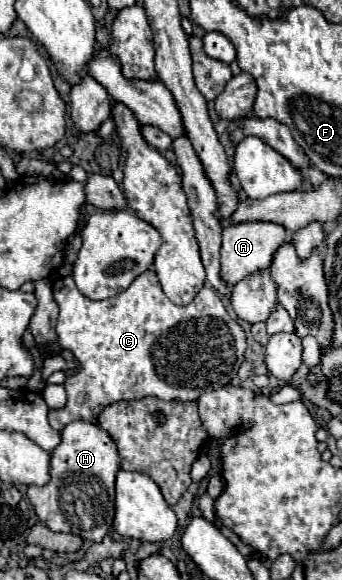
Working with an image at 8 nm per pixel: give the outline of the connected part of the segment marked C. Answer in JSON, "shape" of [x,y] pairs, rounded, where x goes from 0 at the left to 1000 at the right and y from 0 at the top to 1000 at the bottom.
{"shape":[[[436,464],[412,471],[365,502],[301,519],[249,516],[225,502],[208,478],[173,478],[155,488],[155,512],[173,526],[173,595],[178,602],[208,602],[237,629],[231,640],[184,660],[196,674],[196,698],[178,709],[143,712],[143,733],[167,743],[225,722],[284,729],[289,709],[342,691],[389,691],[430,681],[453,681],[482,691],[570,691],[594,674],[670,664],[711,626],[711,609],[722,598],[716,571],[664,543],[646,512],[617,495],[594,495],[553,526],[523,529],[482,512],[453,467]]]}

